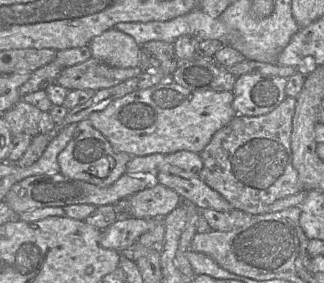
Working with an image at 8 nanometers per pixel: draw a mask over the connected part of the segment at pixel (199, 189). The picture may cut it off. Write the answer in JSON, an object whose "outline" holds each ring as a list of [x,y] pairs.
{"outline":[[[158,170],[155,174],[155,181],[174,190],[183,202],[194,204],[201,210],[209,208],[221,212],[234,209],[232,205],[217,191],[210,188],[199,177],[185,179]]]}

